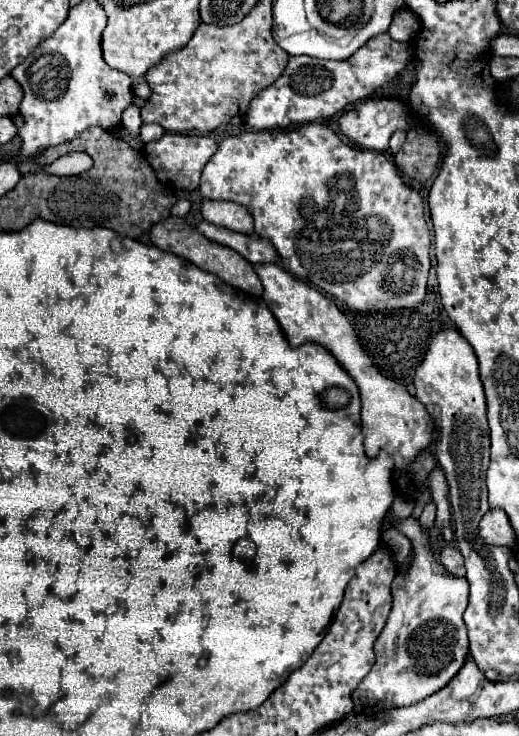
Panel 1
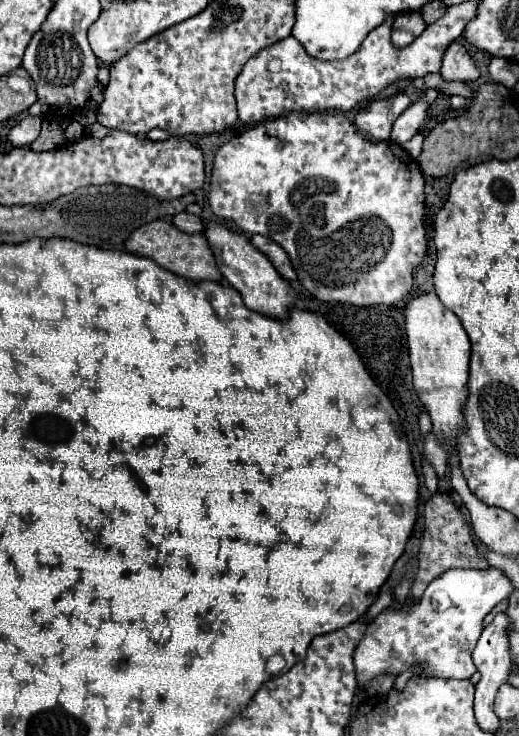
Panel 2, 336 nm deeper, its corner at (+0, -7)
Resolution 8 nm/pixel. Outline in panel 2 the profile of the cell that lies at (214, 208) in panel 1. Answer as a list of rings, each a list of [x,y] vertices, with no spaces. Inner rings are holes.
[[[187,211],[173,215],[173,225],[185,233],[201,233],[203,231],[203,221],[197,215],[191,215]]]

